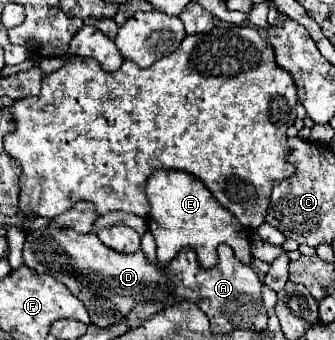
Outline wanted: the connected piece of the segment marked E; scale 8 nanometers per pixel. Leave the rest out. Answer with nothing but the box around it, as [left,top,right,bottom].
[146,170,251,268]

